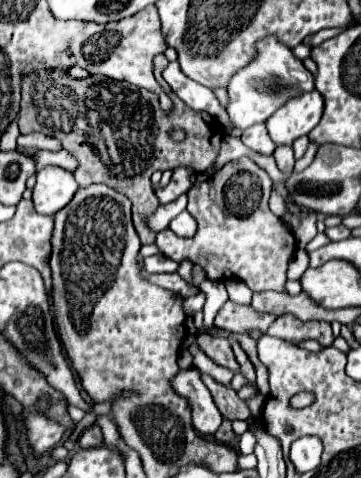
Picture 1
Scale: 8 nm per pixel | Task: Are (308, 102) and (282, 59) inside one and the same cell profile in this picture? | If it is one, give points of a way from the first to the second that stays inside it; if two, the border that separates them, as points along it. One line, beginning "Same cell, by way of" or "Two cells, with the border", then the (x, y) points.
Two cells, with the border (266, 123), (266, 120), (289, 99), (315, 89)

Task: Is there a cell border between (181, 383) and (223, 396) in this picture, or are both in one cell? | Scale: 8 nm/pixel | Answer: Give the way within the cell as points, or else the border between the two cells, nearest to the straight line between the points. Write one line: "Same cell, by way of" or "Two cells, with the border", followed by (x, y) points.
Two cells, with the border (201, 373), (202, 380), (207, 384), (207, 387), (210, 389), (214, 402), (216, 403), (216, 406), (218, 407), (220, 414), (222, 414), (223, 419)

